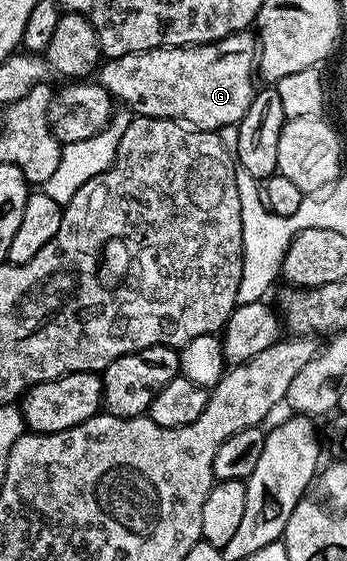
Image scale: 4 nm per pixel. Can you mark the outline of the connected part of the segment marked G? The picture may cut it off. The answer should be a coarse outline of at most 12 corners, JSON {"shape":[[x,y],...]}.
{"shape":[[259,44],[106,59],[99,83],[130,113],[198,132],[240,124]]}

